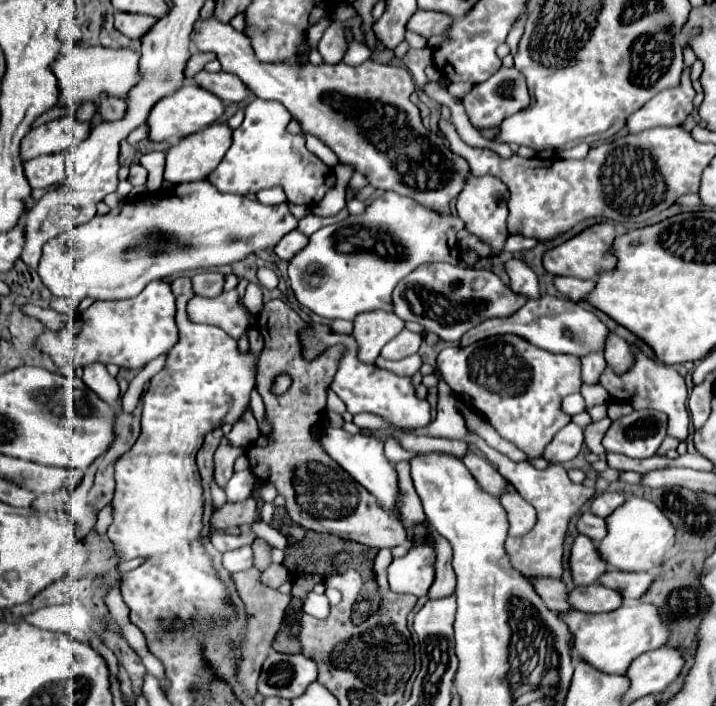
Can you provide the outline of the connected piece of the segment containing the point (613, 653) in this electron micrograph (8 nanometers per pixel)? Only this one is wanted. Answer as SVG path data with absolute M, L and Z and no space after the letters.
M634 602L634 606L620 606L618 610L604 614L584 614L580 610L556 614L572 634L572 658L584 658L584 662L606 674L624 674L636 656L664 646L668 638L666 624L660 620L658 610L644 602Z

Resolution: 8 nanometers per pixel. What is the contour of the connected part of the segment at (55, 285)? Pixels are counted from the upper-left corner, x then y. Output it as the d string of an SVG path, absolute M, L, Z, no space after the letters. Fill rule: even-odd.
M208 180L188 182L188 184L174 186L162 198L160 198L160 192L156 192L148 198L142 196L142 198L126 200L122 208L120 206L112 208L106 216L98 214L96 218L92 218L92 222L84 226L76 226L60 234L58 238L48 240L44 244L38 274L52 292L50 308L54 308L56 312L74 316L78 312L79 305L76 304L86 296L94 300L134 298L152 280L168 278L178 272L188 272L188 270L198 270L198 268L234 264L238 260L244 260L250 254L274 248L276 242L284 238L284 234L296 228L298 228L298 220L292 216L286 202L276 204L276 206L266 206L246 196L222 194Z

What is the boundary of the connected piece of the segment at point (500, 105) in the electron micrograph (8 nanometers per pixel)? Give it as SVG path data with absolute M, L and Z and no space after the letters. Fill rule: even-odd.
M512 66L512 68L500 68L494 76L490 76L486 82L476 84L464 98L462 104L466 108L466 114L472 122L472 126L476 128L492 128L492 126L500 126L500 122L506 116L512 116L516 112L520 112L522 108L526 108L530 102L528 98L528 90L526 90L526 82L522 78L522 74Z

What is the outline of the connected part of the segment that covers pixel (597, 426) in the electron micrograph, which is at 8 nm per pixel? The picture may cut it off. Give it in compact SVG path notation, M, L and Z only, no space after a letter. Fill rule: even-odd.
M602 418L600 422L590 422L590 424L584 428L584 442L588 444L588 448L590 448L594 454L604 454L602 436L604 436L604 432L608 430L610 424L612 424L610 418Z

